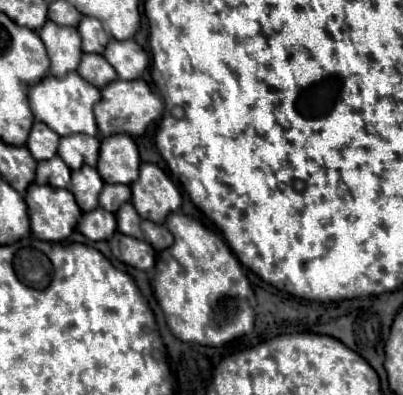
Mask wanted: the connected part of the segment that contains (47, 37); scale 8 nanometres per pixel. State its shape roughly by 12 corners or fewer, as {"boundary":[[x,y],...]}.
{"boundary":[[47,20],[39,36],[51,76],[77,70],[83,56],[77,28]]}

